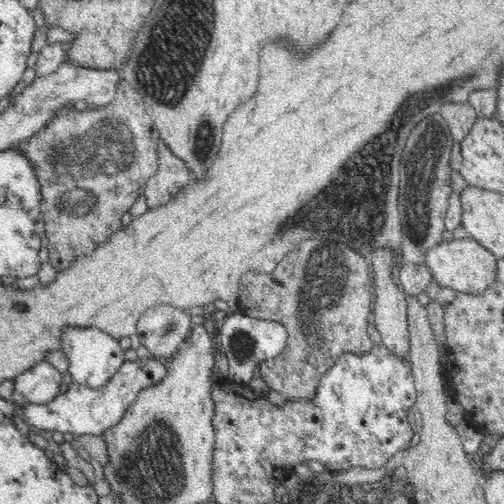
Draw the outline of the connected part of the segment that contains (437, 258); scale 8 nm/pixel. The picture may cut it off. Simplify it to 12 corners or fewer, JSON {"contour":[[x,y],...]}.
{"contour":[[472,237],[430,247],[439,286],[466,294],[496,283],[500,260]]}

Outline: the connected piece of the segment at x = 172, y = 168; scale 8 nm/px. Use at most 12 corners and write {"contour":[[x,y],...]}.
{"contour":[[161,138],[158,171],[142,193],[165,205],[192,181],[186,163]]}

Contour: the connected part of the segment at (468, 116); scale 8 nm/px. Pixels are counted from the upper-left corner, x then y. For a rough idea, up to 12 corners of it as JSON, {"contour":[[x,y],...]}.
{"contour":[[465,98],[443,105],[452,140],[462,142],[478,115]]}

